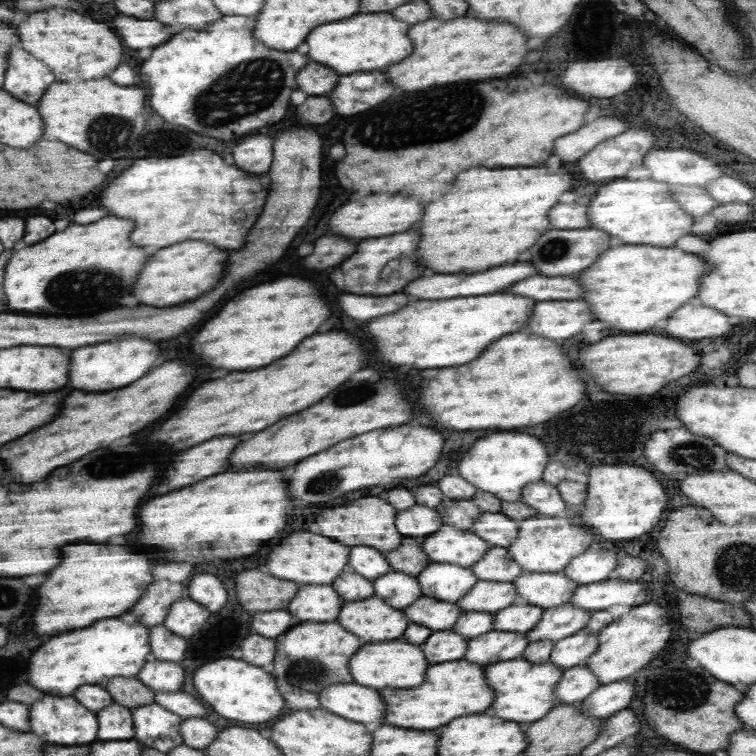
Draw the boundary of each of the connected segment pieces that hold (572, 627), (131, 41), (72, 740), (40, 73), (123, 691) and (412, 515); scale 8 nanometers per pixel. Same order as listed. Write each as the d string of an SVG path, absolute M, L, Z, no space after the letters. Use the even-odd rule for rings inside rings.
M569 602L556 608L544 609L542 620L534 629L528 631L526 636L529 642L536 640L556 642L586 628L590 615L592 615L591 611L578 608Z
M114 16L114 30L122 40L126 40L128 48L154 48L164 44L172 34L168 26L156 22L156 20L138 20L132 16Z
M42 696L38 702L30 706L30 730L36 736L42 736L46 744L62 744L62 746L82 746L96 740L96 714L86 710L72 696Z
M14 48L10 52L10 76L6 76L8 92L14 92L18 100L26 100L26 104L38 104L46 88L54 82L54 74L40 60L30 56L22 48Z
M136 677L110 679L104 687L114 694L114 702L133 709L156 702L157 694Z
M426 505L412 506L404 512L398 512L398 529L400 532L406 532L405 537L414 537L417 539L424 539L427 536L438 531L444 520L437 509L432 510Z

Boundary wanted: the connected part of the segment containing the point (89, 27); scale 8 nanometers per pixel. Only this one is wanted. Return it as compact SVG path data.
M50 8L30 12L28 20L18 26L18 32L22 32L22 48L30 48L34 56L42 56L42 60L58 72L60 82L106 78L122 60L122 44L118 36L106 24L74 10Z

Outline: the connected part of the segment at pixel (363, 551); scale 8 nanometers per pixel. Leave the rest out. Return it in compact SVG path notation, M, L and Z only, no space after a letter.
M352 546L352 554L350 558L350 570L361 573L362 576L366 576L366 580L373 581L384 573L393 570L386 560L386 556L382 556L383 552L372 548L371 546Z

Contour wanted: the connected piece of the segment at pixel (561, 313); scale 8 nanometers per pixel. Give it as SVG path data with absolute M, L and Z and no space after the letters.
M550 300L538 302L534 320L530 320L530 334L550 336L550 340L564 340L576 336L582 326L594 322L588 304L582 300Z

